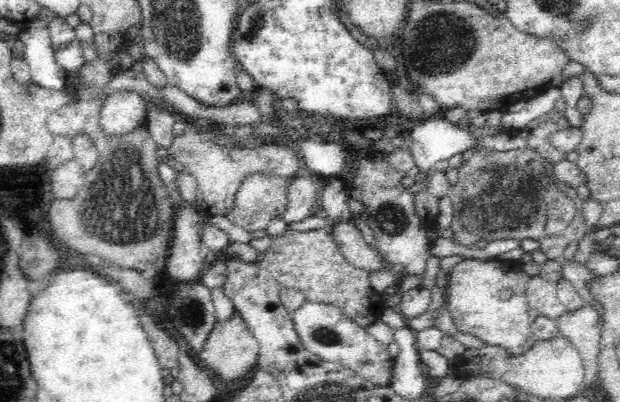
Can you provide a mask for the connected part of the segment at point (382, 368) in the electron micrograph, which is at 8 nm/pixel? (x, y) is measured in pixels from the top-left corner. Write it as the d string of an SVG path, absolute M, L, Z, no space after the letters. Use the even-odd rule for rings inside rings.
M305 302L299 308L299 312L293 314L293 322L295 322L295 332L305 350L317 354L325 362L349 368L363 380L369 380L373 386L391 386L395 358L389 354L389 346L377 342L367 332L367 328L361 328L357 326L357 322L351 322L337 306Z

